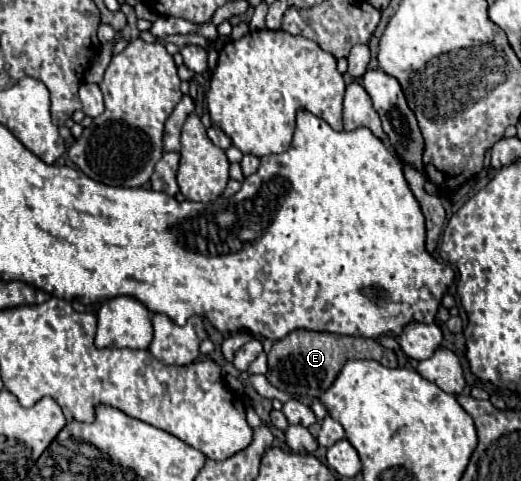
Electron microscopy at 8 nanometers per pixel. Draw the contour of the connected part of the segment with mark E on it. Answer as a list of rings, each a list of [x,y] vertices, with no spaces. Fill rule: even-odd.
[[[295,329],[271,347],[269,369],[265,377],[273,387],[281,391],[287,391],[299,397],[319,397],[323,391],[331,387],[331,383],[335,381],[335,377],[339,375],[339,371],[349,359],[377,359],[385,367],[397,367],[395,353],[379,345],[375,339]]]

